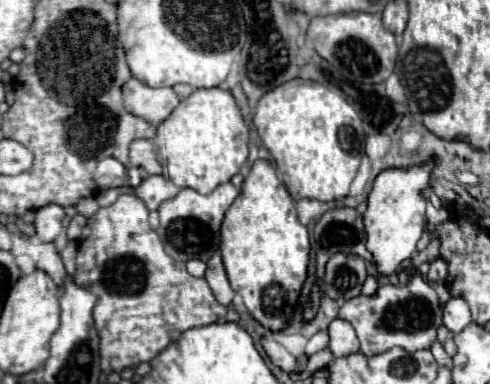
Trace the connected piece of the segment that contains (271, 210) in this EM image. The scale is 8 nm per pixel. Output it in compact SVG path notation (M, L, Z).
M255 160L241 194L225 212L219 250L231 288L243 296L247 310L265 330L279 330L289 322L307 276L309 248L309 232L297 220L295 202L285 184L267 160Z

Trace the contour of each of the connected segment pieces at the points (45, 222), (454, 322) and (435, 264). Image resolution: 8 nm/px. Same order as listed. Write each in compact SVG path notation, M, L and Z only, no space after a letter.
M57 204L43 206L35 212L35 230L39 242L53 242L63 232L63 218L65 210Z
M451 296L445 306L443 306L443 324L453 332L461 332L465 326L469 326L471 320L471 312L467 302L461 296Z
M441 258L433 260L433 262L431 262L431 270L429 270L427 278L429 278L429 280L435 280L437 284L443 284L443 282L445 282L445 278L447 278L447 262L445 262L445 260L441 260Z

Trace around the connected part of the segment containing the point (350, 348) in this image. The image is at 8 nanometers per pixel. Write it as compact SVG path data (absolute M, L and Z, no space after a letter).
M335 318L329 328L329 348L333 352L333 356L347 356L351 352L359 352L359 340L355 336L355 330L349 322L345 322L343 318Z

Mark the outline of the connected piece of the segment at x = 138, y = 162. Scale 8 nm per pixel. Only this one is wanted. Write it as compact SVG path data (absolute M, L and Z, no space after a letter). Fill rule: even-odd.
M133 140L131 142L131 166L139 166L147 170L147 174L161 174L161 164L155 154L155 144L153 140Z

